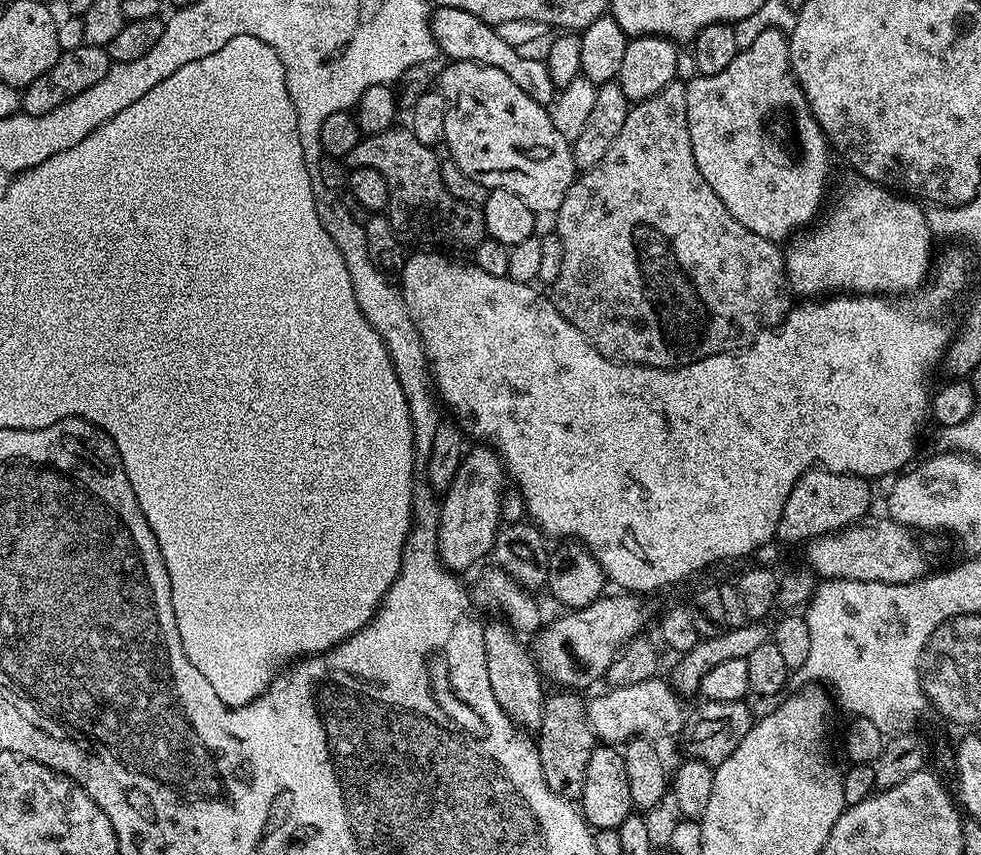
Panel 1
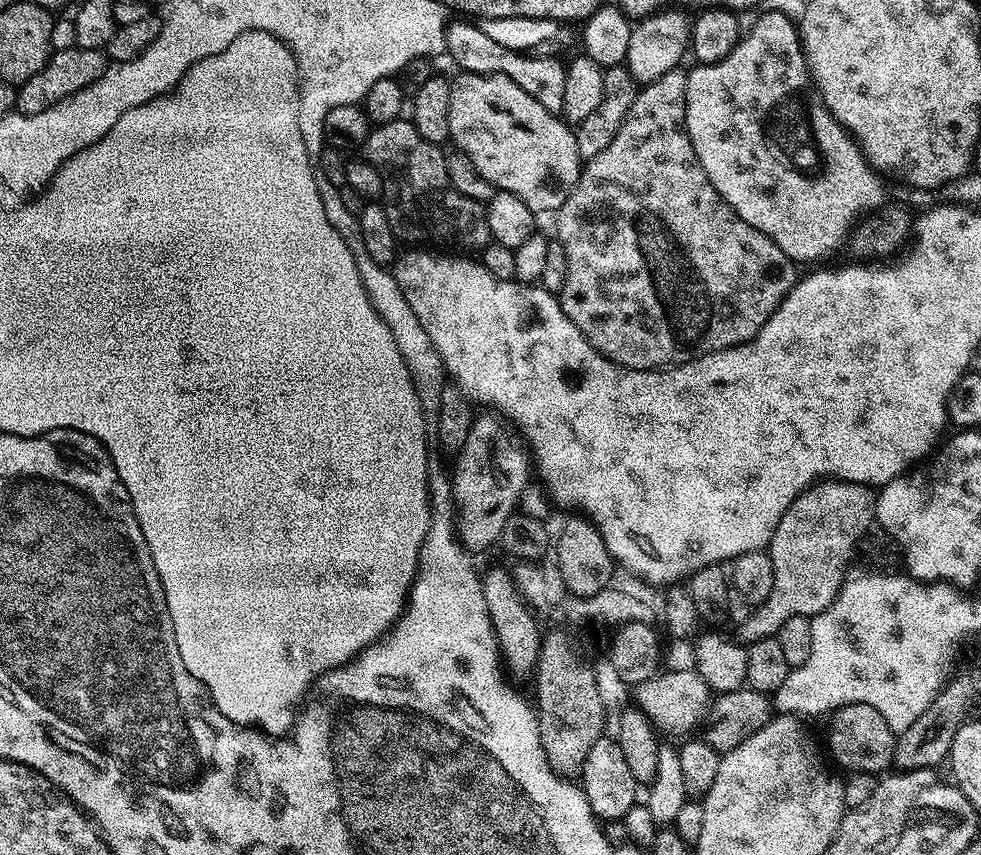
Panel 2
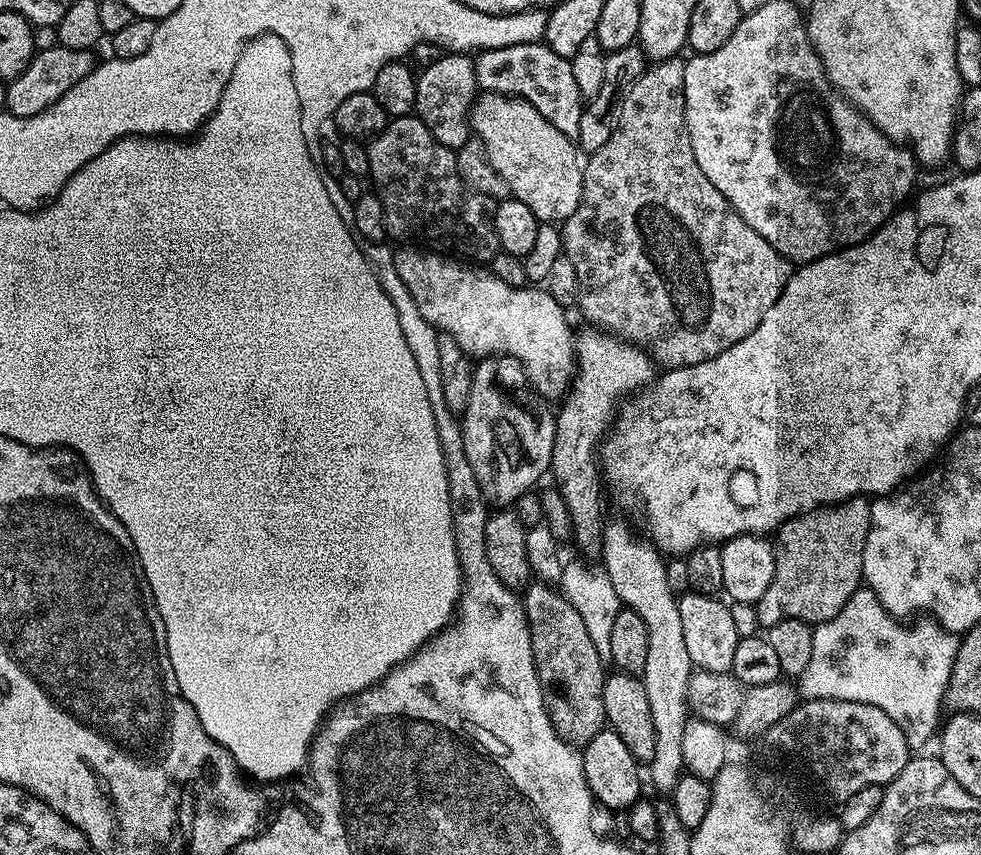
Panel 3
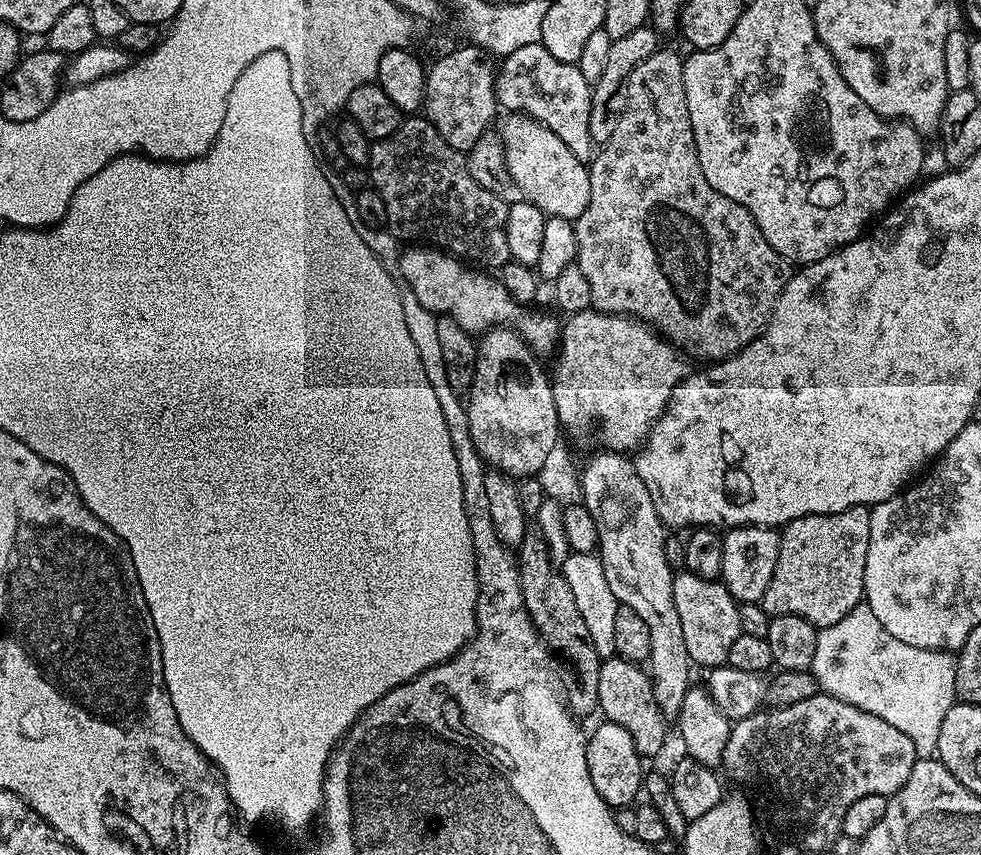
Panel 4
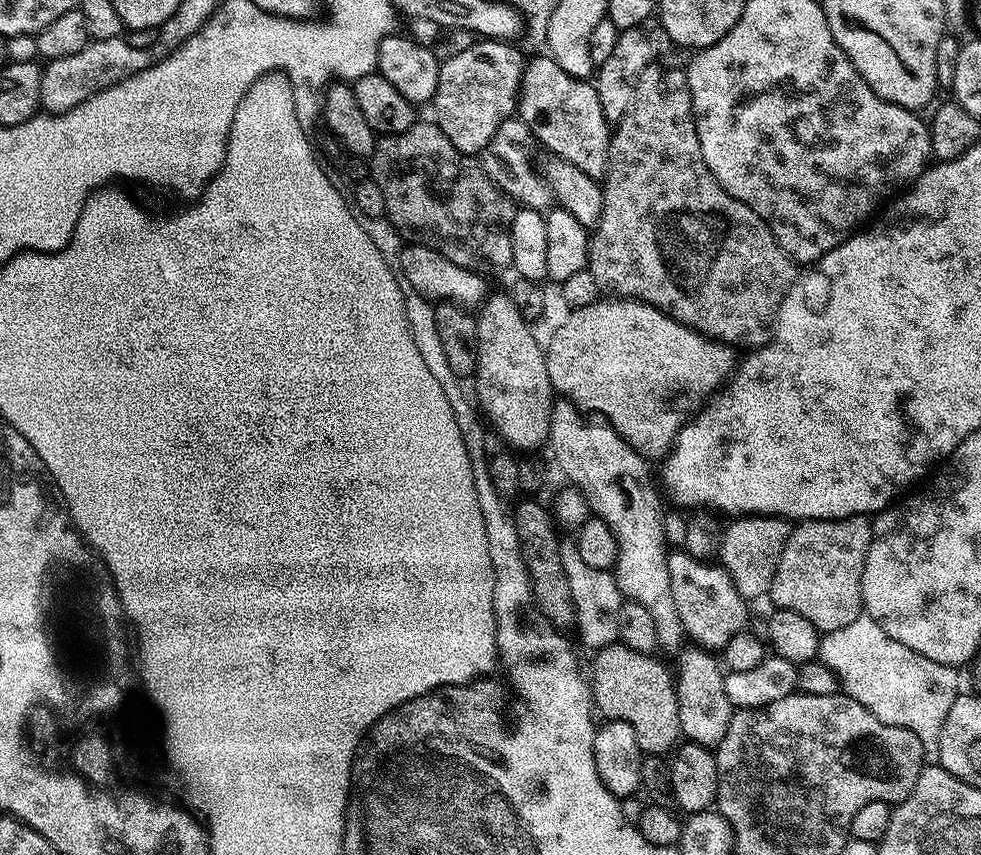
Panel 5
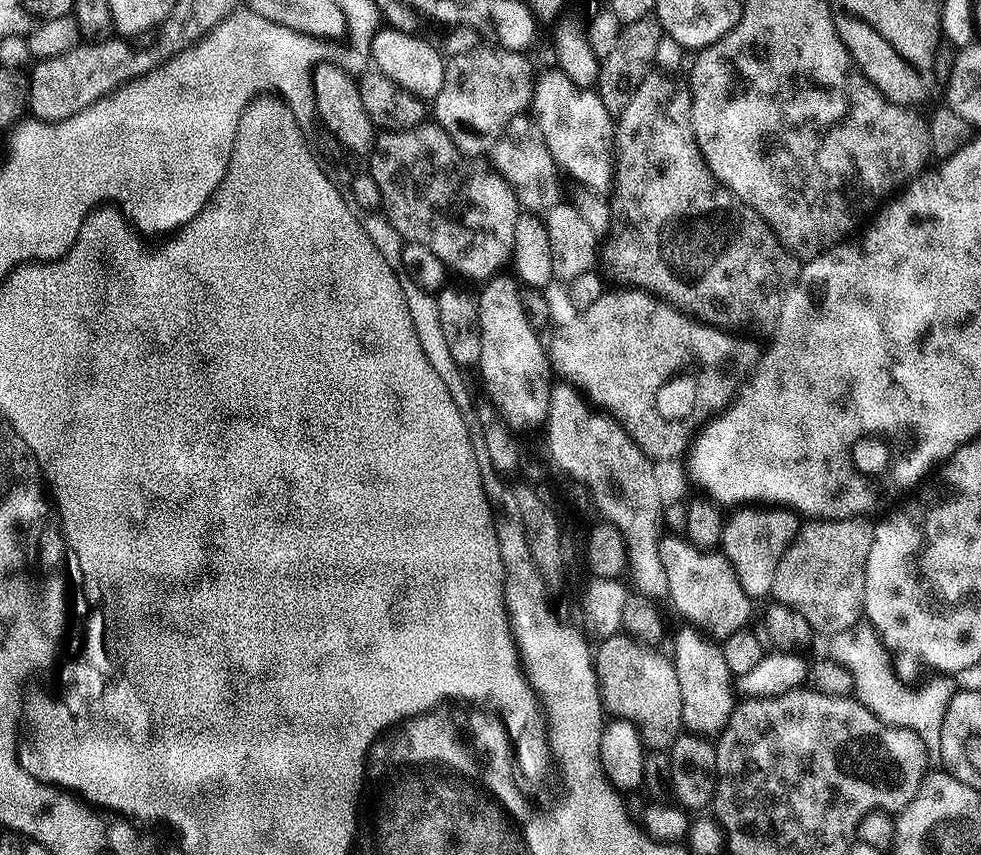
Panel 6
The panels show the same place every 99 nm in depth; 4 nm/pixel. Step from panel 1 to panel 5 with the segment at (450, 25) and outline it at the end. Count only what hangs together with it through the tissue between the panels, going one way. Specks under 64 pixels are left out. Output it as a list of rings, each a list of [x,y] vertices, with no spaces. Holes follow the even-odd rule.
[[[536,54],[533,60],[529,59],[524,66],[524,72],[520,75],[520,89],[518,91],[518,116],[519,119],[523,120],[524,125],[527,126],[529,133],[533,137],[536,136],[545,144],[549,149],[549,153],[563,157],[564,160],[570,162],[574,166],[578,166],[578,170],[582,170],[587,176],[593,178],[603,177],[604,168],[608,164],[608,146],[610,143],[610,125],[608,120],[605,119],[602,114],[602,102],[598,102],[598,94],[596,93],[595,83],[589,82],[587,79],[581,78],[579,76],[571,76],[566,74],[566,70],[562,70],[562,66],[558,66],[558,62],[554,62],[551,56],[547,54]]]

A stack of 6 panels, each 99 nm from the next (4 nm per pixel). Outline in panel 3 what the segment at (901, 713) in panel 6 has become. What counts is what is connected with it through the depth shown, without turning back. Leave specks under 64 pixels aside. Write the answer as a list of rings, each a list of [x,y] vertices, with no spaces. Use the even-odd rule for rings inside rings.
[[[864,586],[842,606],[834,618],[815,625],[814,654],[810,654],[810,663],[798,678],[798,692],[804,700],[845,700],[846,702],[866,702],[886,710],[894,722],[904,732],[909,749],[920,750],[924,743],[937,733],[941,719],[944,691],[950,682],[952,660],[960,645],[957,633],[948,632],[939,623],[916,624],[907,628],[882,602]]]

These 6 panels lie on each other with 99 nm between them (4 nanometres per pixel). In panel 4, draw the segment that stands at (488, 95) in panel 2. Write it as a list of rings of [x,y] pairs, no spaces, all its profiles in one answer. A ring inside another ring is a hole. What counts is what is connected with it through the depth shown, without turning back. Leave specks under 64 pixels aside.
[[[508,112],[501,115],[498,120],[498,131],[504,143],[506,166],[514,178],[514,182],[518,182],[518,186],[522,186],[524,199],[529,200],[534,206],[538,206],[538,210],[542,210],[545,217],[557,216],[575,222],[590,202],[588,164],[579,160],[568,149],[566,142],[562,142],[562,138],[558,138],[558,134],[554,134],[554,130],[542,126],[542,122],[525,116],[522,112]]]

